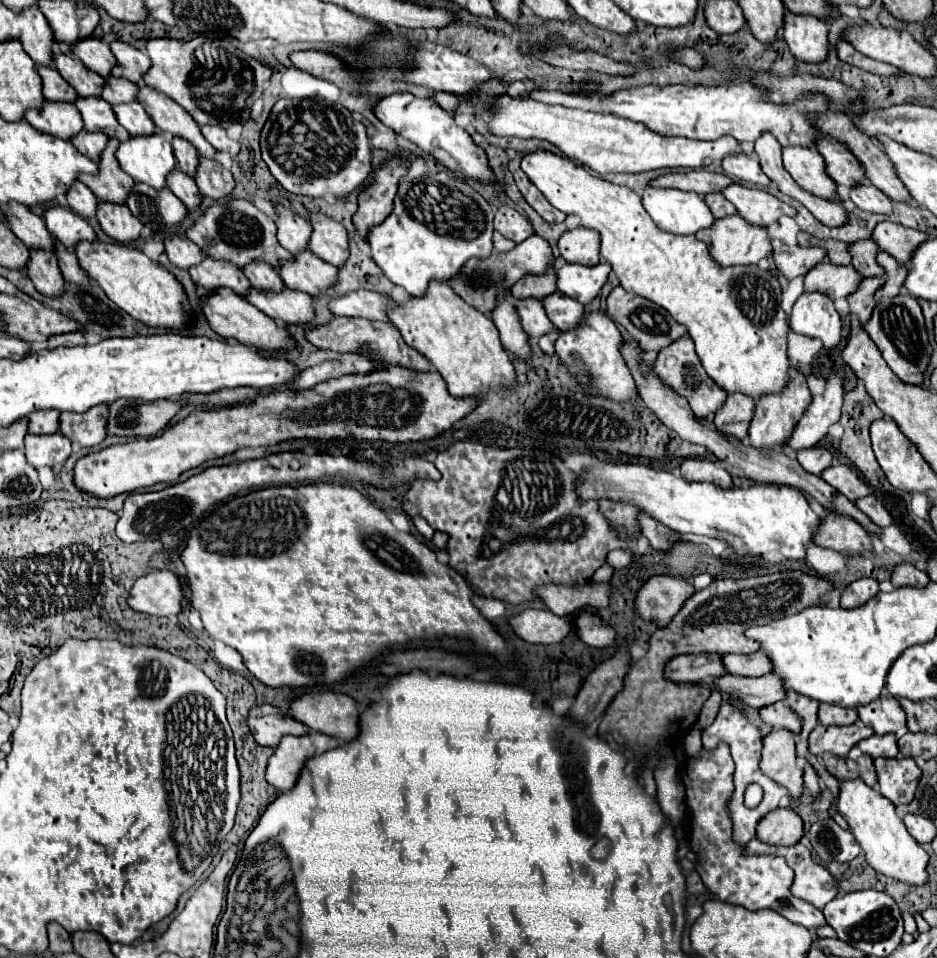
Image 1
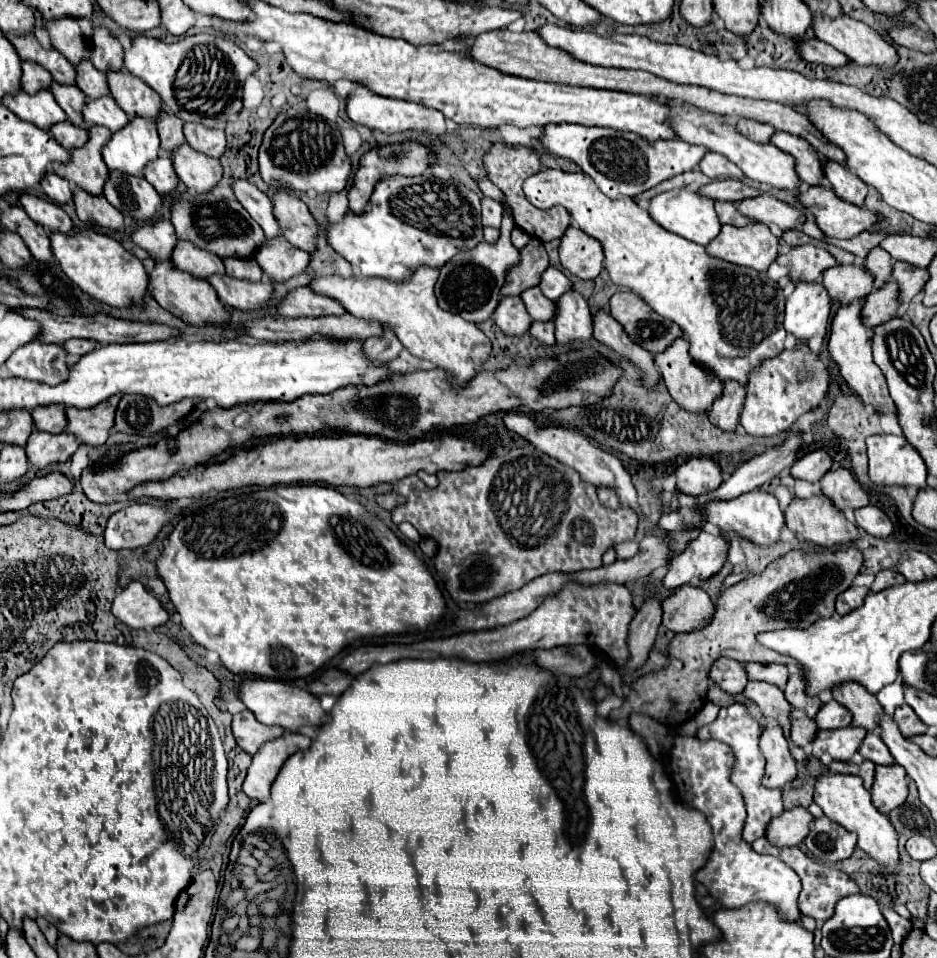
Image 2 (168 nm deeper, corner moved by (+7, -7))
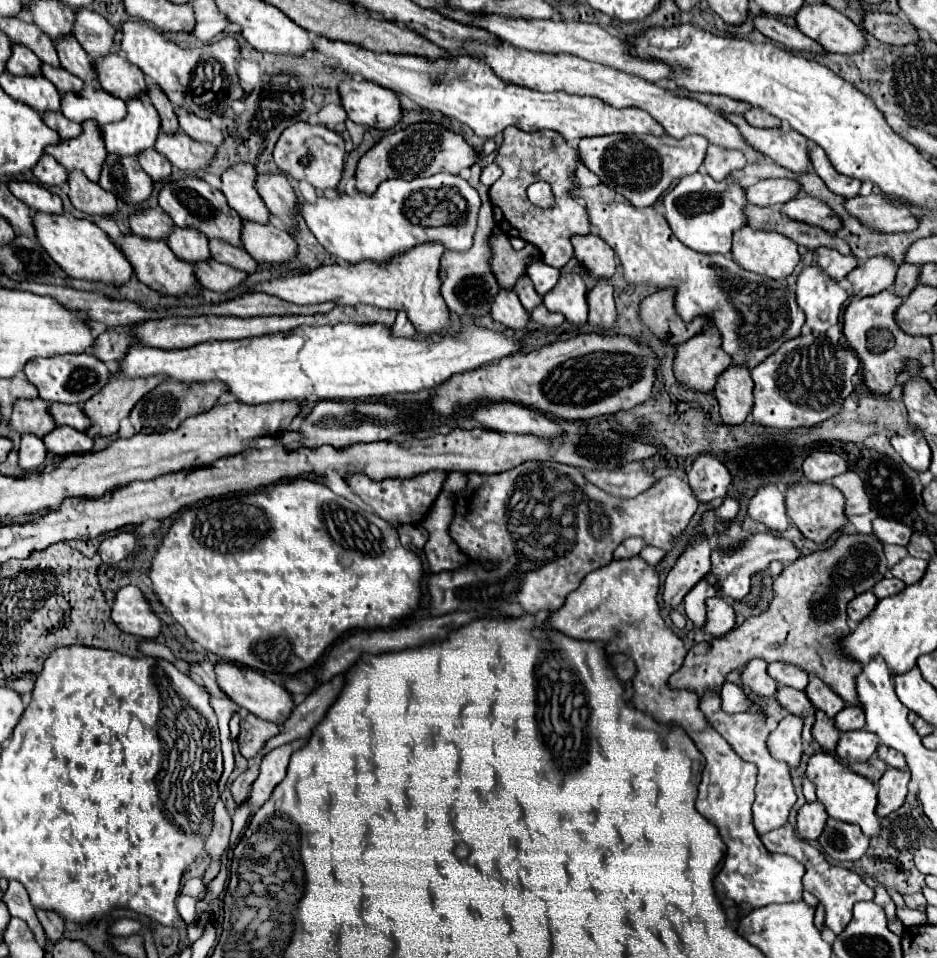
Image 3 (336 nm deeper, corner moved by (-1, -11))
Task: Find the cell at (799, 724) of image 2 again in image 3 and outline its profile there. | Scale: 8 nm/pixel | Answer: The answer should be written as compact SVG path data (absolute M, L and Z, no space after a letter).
M817 710L817 716L815 716L815 726L813 726L813 738L821 744L821 748L829 754L835 752L835 744L839 742L839 730L833 722L833 718L829 718L825 712L819 712Z

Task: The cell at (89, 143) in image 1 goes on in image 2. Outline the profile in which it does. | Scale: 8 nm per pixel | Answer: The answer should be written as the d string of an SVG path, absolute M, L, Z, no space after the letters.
M67 122L51 126L51 134L53 134L55 140L57 140L65 150L69 150L69 152L75 150L75 148L79 148L79 146L83 146L83 144L89 140L87 130L77 128L77 126L73 126L73 124L67 124Z

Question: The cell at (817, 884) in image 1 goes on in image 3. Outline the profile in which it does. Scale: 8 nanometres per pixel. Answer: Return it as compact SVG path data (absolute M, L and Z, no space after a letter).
M789 822L783 824L783 828L775 828L775 830L767 832L767 834L763 834L761 840L763 840L763 844L765 844L765 848L769 852L789 854L789 856L797 858L805 866L803 890L811 892L819 902L823 902L823 906L825 906L825 924L835 934L843 932L847 928L847 924L851 922L853 904L855 902L859 902L859 900L873 900L875 892L853 870L847 870L847 868L841 868L841 866L831 866L825 860L825 856L815 846L811 846L807 840L801 840L799 836L795 836L795 830L793 830L793 826Z

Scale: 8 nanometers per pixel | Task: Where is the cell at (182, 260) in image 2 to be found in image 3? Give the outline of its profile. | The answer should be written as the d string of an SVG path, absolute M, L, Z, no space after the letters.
M175 226L175 232L171 232L171 236L167 236L165 242L175 252L175 256L185 262L207 260L211 256L207 246L207 236L203 236L203 232L193 228Z

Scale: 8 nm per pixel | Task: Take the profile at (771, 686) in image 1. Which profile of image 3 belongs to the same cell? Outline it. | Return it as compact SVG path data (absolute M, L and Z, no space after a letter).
M781 686L775 696L777 696L777 700L779 700L779 704L783 706L785 712L795 714L795 716L801 716L805 720L805 726L803 726L803 742L809 744L813 740L811 728L815 724L815 708L813 708L811 700L807 700L807 694L801 692L801 690L789 688L789 686Z

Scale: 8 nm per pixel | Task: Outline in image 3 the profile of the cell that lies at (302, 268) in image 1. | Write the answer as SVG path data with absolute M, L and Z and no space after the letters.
M243 220L241 242L257 262L287 262L295 254L295 240L287 230L281 230L271 222L255 224Z

